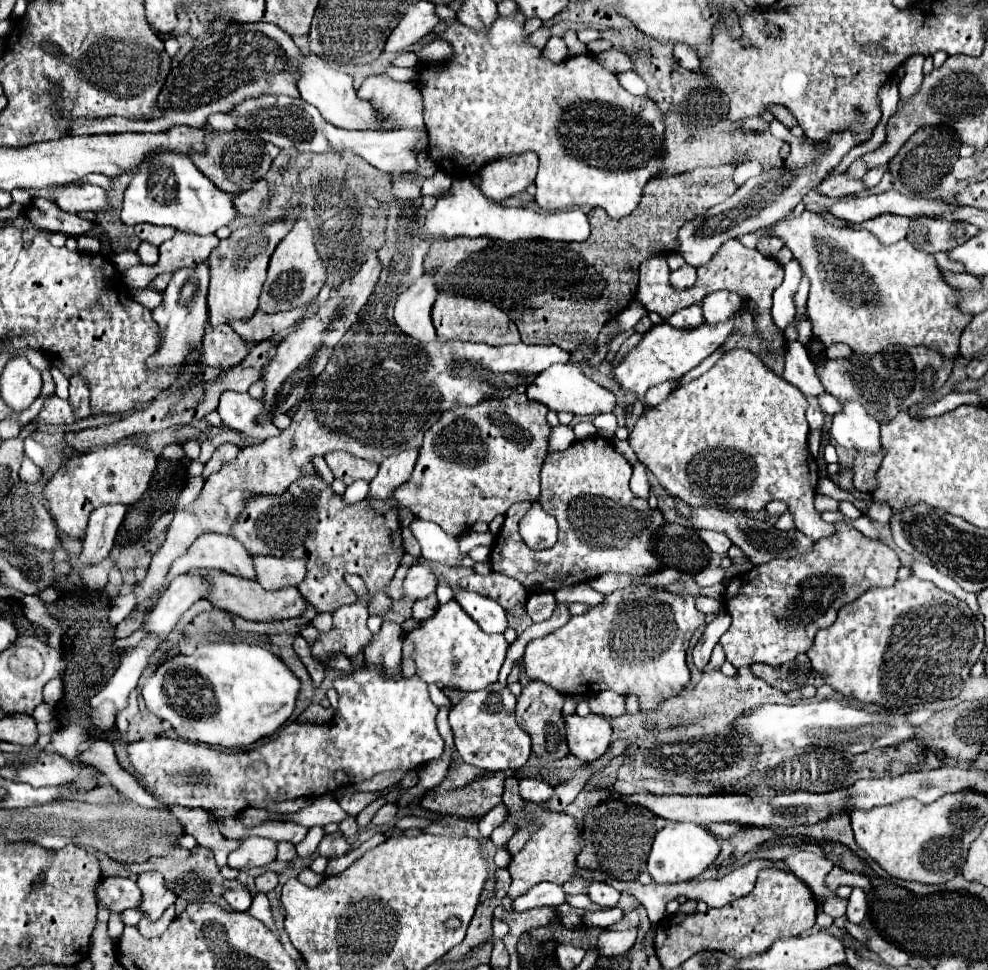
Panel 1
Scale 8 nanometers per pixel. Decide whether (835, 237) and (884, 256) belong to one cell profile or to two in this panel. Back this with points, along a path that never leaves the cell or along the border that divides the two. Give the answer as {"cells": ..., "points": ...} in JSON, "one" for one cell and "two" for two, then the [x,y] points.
{"cells":"one","points":[[858,253]]}

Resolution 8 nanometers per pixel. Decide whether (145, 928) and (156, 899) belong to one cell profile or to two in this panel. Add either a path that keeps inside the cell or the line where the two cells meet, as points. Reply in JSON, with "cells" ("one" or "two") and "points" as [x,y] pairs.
{"cells":"two","points":[[144,916],[150,917],[150,920],[154,921],[159,920],[160,916],[162,916],[162,914],[165,912]]}

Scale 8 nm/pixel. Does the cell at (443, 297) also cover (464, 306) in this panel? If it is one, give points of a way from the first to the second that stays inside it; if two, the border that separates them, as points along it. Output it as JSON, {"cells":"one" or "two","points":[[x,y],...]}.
{"cells":"one","points":[[454,301]]}

